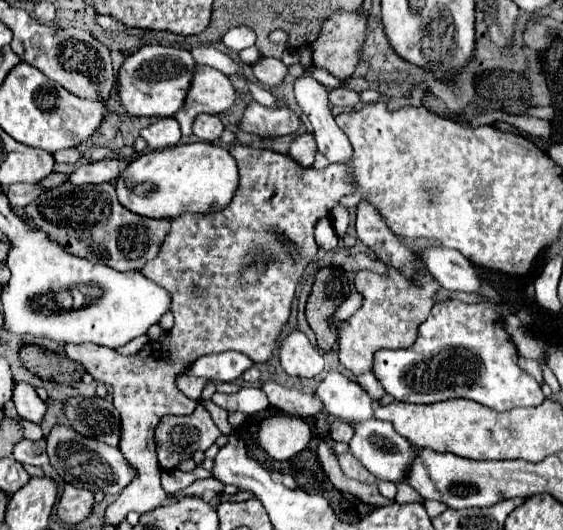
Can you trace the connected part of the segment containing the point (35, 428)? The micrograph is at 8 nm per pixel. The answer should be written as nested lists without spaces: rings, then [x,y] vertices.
[[[22,421],[22,425],[24,425],[24,437],[26,437],[26,439],[38,441],[38,439],[42,439],[42,437],[44,437],[44,433],[42,433],[42,427],[40,427],[40,425],[30,423],[30,421]]]

